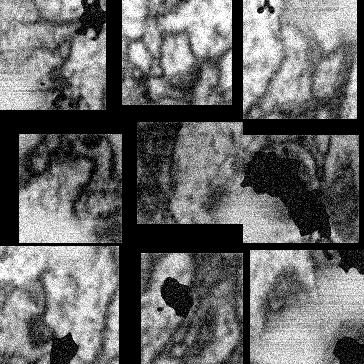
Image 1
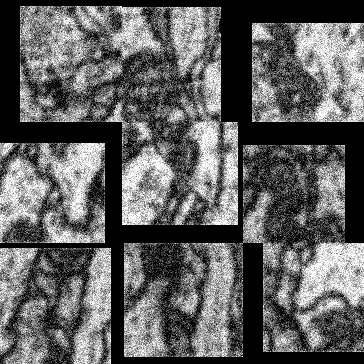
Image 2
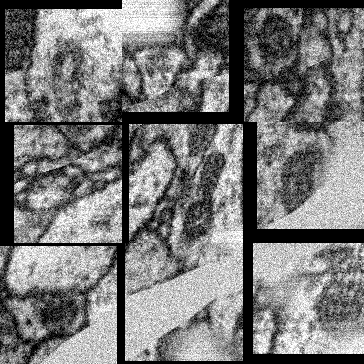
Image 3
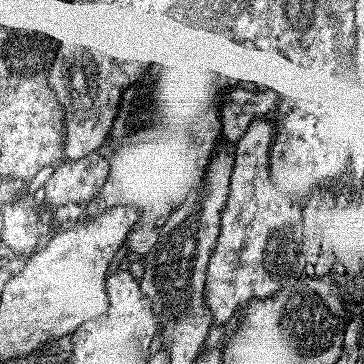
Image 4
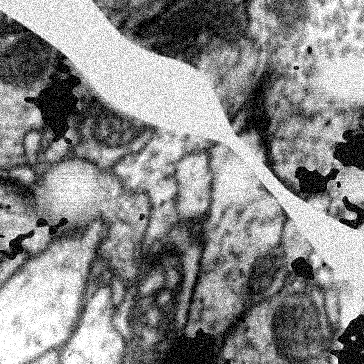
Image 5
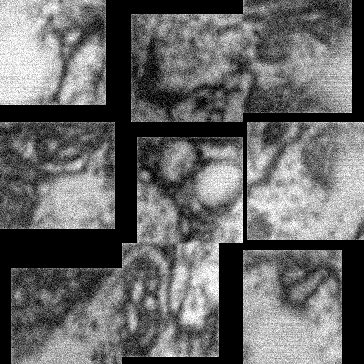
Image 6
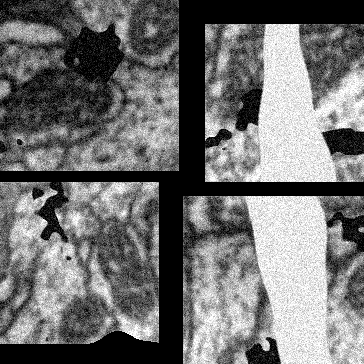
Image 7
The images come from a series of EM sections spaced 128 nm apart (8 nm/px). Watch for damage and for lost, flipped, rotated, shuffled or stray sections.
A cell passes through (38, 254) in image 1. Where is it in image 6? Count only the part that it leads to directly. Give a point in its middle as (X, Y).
(328, 363)

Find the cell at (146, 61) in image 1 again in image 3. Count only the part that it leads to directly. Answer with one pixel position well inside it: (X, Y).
(29, 235)

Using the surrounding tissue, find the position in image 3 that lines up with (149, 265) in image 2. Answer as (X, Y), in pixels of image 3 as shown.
(260, 51)

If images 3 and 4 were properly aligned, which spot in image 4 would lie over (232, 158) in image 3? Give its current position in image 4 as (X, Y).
(223, 189)

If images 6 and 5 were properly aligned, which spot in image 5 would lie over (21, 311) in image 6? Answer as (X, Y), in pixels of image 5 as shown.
(282, 0)

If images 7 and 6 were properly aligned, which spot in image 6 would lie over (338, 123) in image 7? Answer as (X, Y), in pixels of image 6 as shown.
(150, 22)

